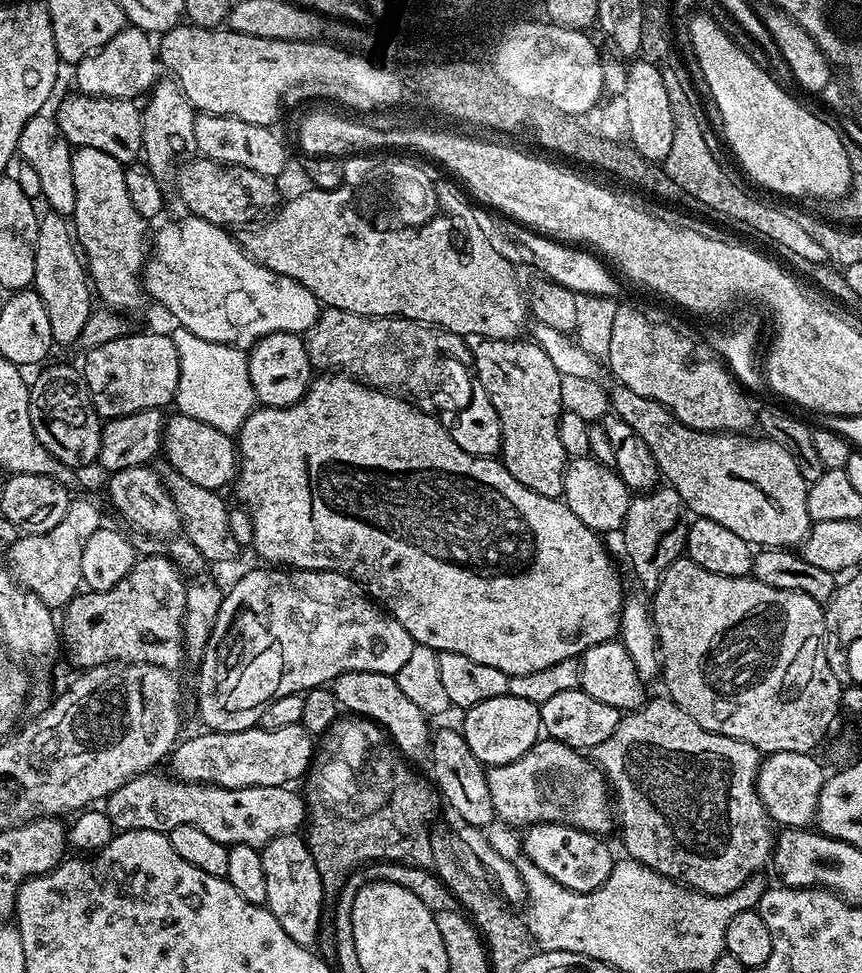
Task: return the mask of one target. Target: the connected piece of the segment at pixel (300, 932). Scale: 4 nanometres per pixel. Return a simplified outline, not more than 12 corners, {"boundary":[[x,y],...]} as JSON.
{"boundary":[[300,834],[260,849],[267,907],[315,945],[326,911],[322,878]]}

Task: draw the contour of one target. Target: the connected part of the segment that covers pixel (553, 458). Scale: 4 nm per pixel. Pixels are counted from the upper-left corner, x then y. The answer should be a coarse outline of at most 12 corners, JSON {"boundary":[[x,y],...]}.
{"boundary":[[528,338],[481,339],[499,459],[559,501],[561,374]]}

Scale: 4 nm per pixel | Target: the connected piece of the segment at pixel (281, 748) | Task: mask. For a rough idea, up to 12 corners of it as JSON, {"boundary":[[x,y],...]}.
{"boundary":[[301,723],[181,739],[175,779],[288,786],[312,763]]}

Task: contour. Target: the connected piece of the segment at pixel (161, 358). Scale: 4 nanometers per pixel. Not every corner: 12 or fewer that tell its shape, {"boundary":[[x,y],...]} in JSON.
{"boundary":[[132,332],[87,349],[96,415],[167,409],[176,399],[171,335]]}

